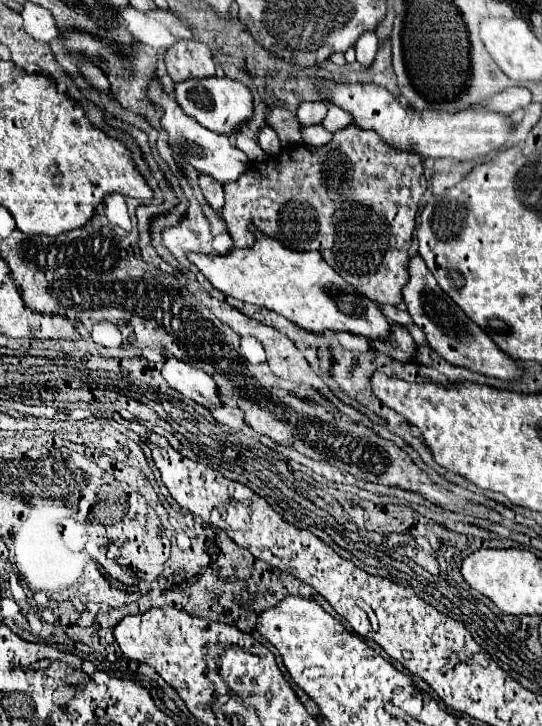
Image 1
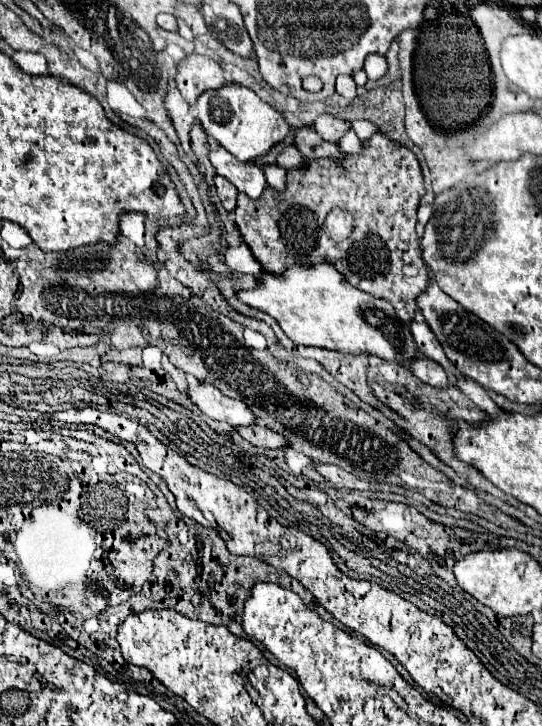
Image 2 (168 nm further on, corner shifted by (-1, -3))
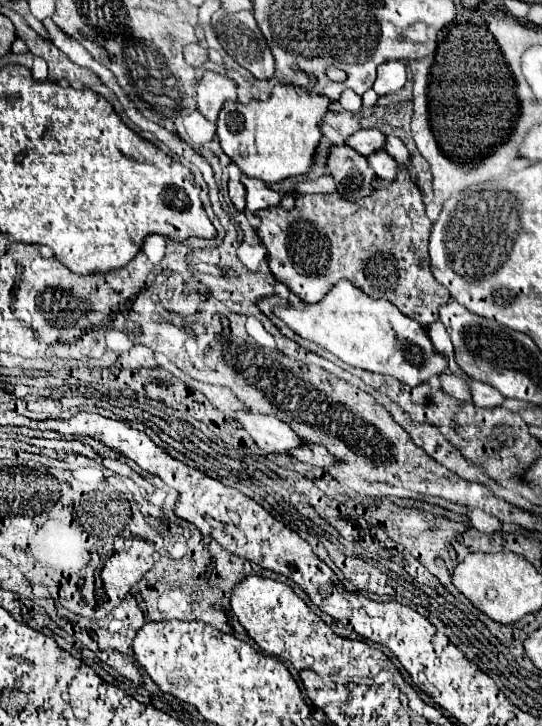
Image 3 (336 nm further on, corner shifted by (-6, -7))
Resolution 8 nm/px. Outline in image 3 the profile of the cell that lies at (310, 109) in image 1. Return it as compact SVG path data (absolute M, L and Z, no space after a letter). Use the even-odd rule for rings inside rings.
M368 128L368 130L358 130L356 134L352 134L346 140L348 146L352 146L354 150L358 150L364 156L370 156L370 152L378 152L386 148L386 136L382 140L382 132L376 128Z

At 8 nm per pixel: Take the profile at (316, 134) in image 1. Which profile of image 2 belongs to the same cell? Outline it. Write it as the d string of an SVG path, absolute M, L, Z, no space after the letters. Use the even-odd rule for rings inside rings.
M345 132L341 140L337 140L337 146L341 148L343 154L357 154L361 150L361 140L355 136L355 132Z

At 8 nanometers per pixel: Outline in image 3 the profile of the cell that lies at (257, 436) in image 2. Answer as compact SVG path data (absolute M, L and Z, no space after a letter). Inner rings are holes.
M304 444L302 448L296 448L290 452L294 458L298 458L300 462L306 462L306 464L312 464L316 468L322 468L322 470L328 470L330 466L334 466L338 460L322 446L316 446L316 444Z

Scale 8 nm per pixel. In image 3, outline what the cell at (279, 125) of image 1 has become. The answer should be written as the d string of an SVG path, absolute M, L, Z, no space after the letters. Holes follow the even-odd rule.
M334 146L328 158L328 170L336 180L338 194L344 200L358 202L372 192L372 182L376 178L368 160L354 152L350 146Z

